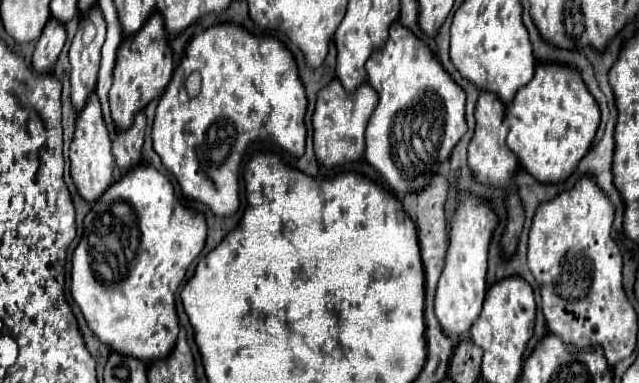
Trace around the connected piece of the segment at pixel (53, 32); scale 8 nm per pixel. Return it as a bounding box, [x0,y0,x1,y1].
[33,17,65,73]

